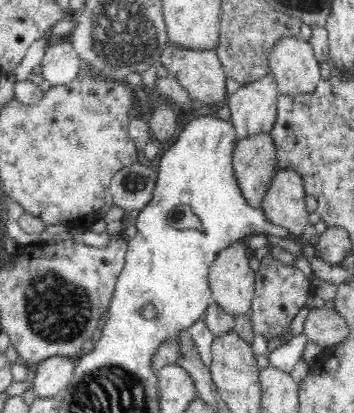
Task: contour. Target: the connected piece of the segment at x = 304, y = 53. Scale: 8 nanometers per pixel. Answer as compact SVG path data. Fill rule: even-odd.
M299 32L282 35L274 42L269 53L269 67L276 78L279 94L311 93L321 78L320 62L316 59L313 45L302 39Z

